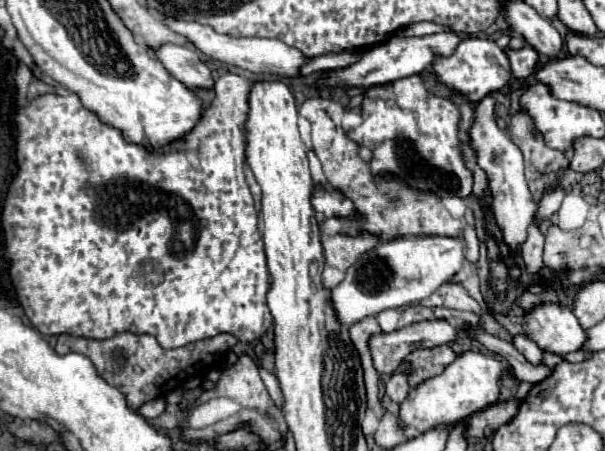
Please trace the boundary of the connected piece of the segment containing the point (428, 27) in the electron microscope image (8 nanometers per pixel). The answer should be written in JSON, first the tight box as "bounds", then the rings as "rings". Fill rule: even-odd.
{"bounds":[400,22,450,36],"rings":[[[418,22],[408,28],[404,28],[400,34],[402,36],[426,36],[426,34],[436,34],[436,32],[448,32],[450,28],[442,28],[440,24],[430,24],[430,22]]]}

